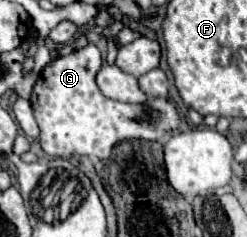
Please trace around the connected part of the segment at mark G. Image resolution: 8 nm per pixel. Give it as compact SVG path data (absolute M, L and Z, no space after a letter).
M87 44L81 50L51 60L39 74L31 94L31 106L41 128L41 148L51 158L87 156L91 160L107 160L117 142L133 138L163 142L179 128L181 118L167 98L147 98L143 104L129 104L103 96L95 84L99 68L101 54L97 46Z

